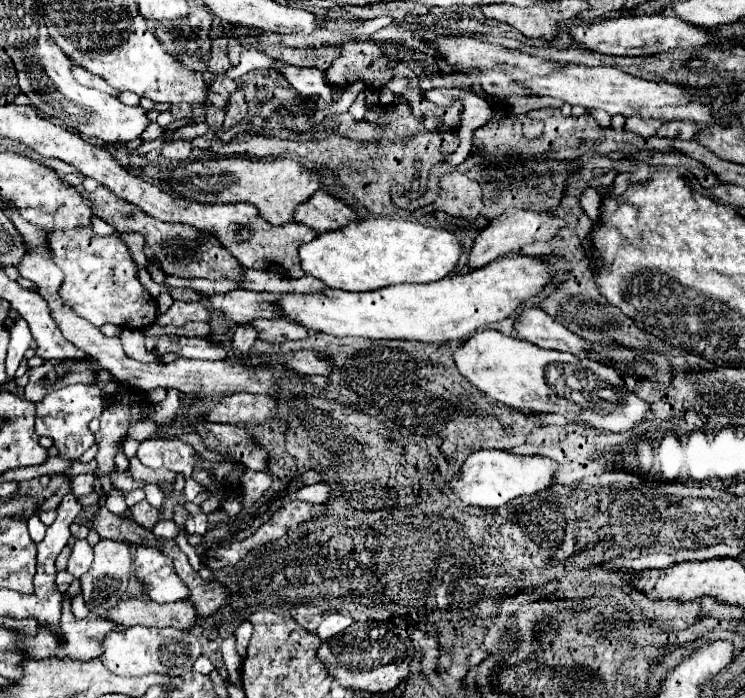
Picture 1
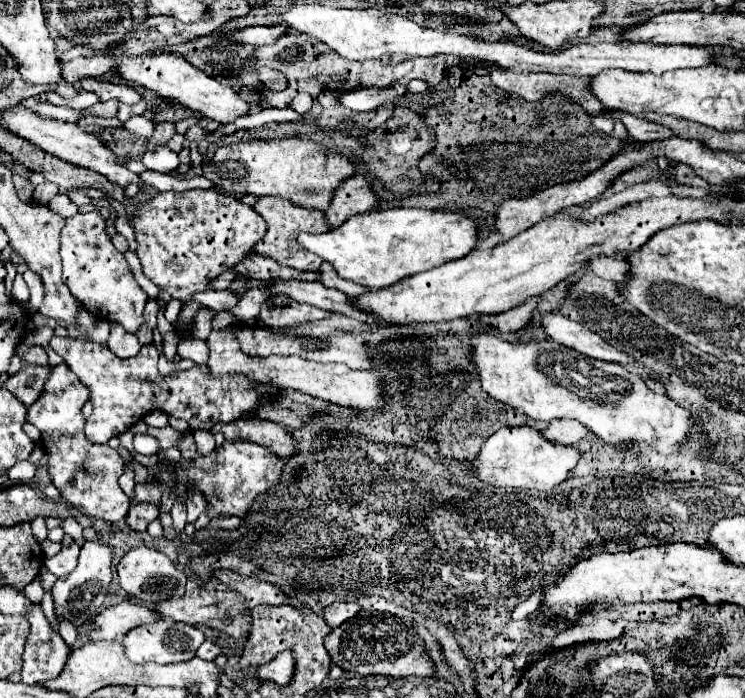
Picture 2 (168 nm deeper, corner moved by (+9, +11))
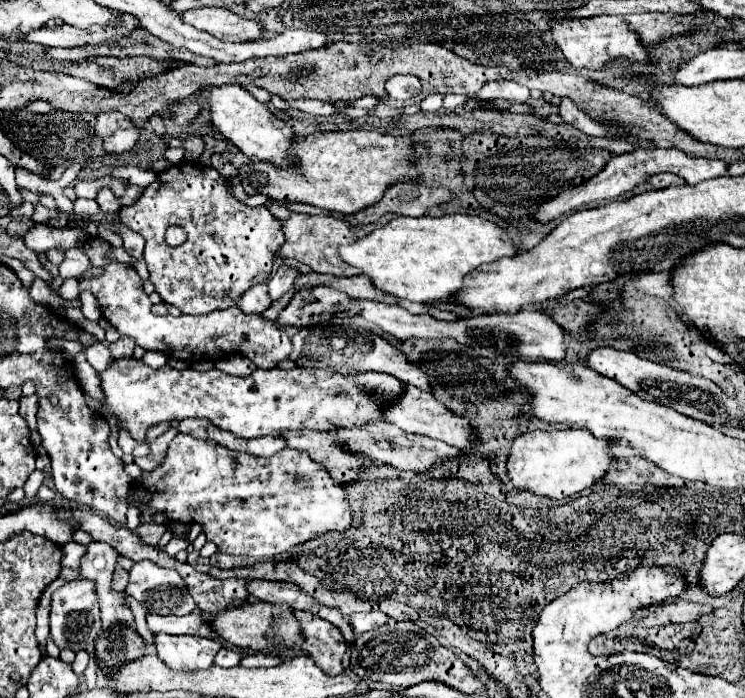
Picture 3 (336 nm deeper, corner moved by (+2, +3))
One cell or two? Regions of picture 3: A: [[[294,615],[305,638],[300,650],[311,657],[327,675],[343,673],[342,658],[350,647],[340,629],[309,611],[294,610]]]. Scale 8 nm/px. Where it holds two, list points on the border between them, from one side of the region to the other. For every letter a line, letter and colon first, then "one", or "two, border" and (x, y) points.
A: one

